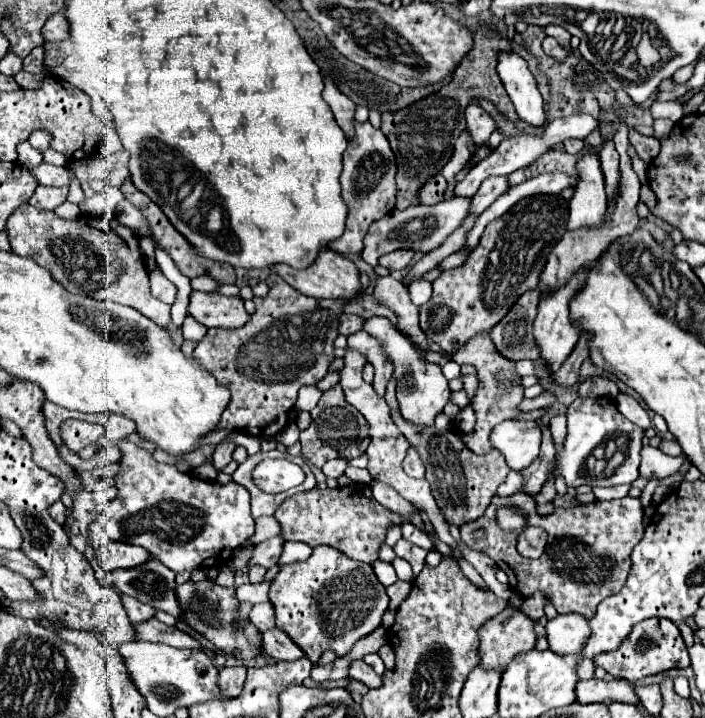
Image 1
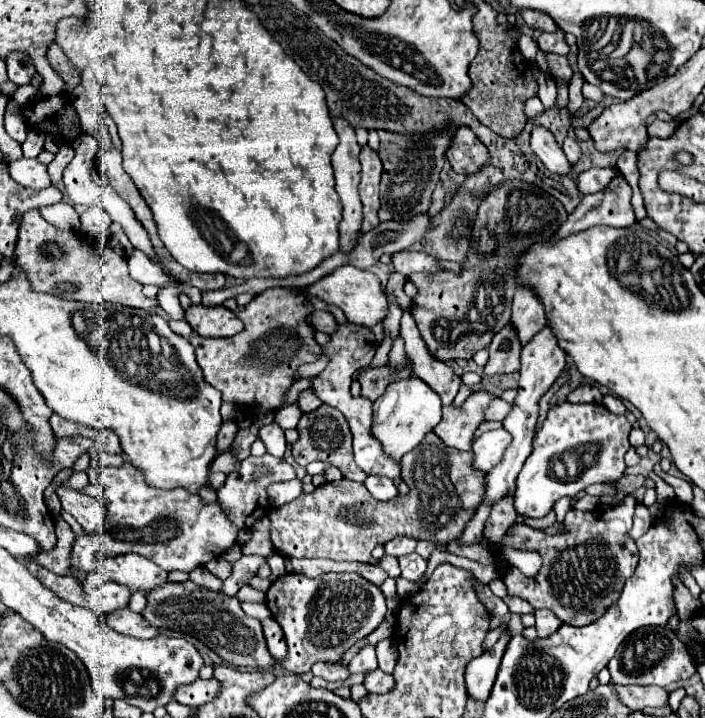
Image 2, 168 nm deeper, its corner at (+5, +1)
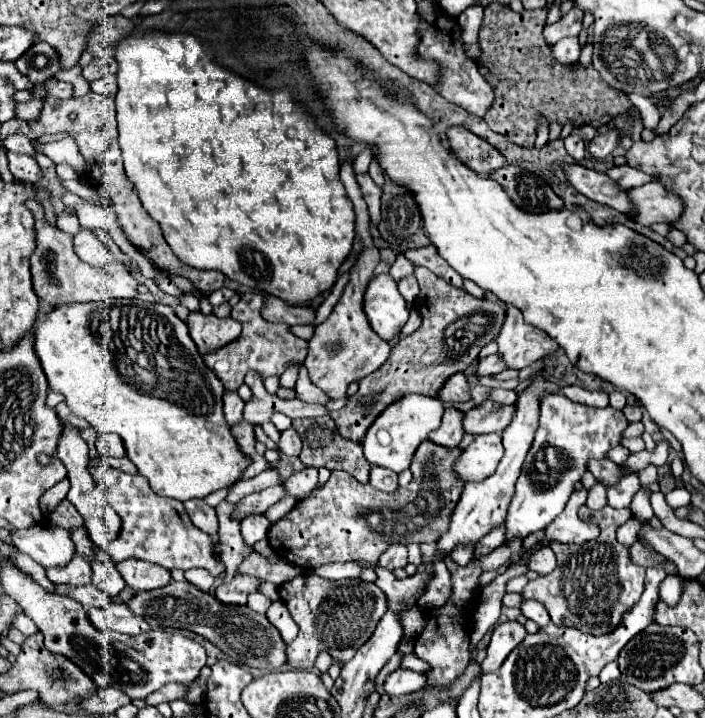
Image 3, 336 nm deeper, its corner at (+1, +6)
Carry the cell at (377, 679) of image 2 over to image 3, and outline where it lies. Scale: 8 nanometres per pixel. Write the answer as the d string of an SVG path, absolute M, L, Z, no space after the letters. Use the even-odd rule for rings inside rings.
M398 668L396 672L392 672L386 682L384 682L384 690L390 696L402 696L402 694L412 694L418 692L426 686L426 676L414 670L404 670Z

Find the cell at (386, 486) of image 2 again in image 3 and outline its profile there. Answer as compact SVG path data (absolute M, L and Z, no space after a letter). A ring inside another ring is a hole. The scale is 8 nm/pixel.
M372 466L370 484L382 492L394 492L398 488L398 474L380 466Z

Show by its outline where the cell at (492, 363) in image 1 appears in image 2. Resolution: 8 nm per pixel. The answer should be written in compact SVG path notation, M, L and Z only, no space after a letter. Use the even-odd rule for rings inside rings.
M474 391L462 407L444 407L442 421L434 427L434 433L450 447L460 451L470 451L474 441L474 431L484 421L486 405L496 399L492 393Z

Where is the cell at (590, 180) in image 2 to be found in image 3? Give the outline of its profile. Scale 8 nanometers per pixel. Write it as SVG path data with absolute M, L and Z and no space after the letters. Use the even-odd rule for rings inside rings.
M624 164L624 166L616 166L616 168L608 170L606 174L608 174L616 184L620 184L620 186L626 188L626 190L638 188L638 186L642 186L642 184L648 184L648 182L656 180L656 176L646 176L646 174L634 170L634 168L626 166L626 164Z

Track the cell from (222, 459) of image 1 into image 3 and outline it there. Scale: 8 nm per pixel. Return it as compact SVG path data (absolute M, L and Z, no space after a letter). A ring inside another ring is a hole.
M224 392L224 416L228 424L236 424L242 420L244 400L236 392Z

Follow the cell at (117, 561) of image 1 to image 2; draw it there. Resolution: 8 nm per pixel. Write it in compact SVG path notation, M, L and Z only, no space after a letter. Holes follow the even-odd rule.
M126 553L122 557L102 559L98 571L106 573L112 581L130 587L132 591L150 591L156 585L166 583L166 571L158 569L150 559L138 557L136 553Z

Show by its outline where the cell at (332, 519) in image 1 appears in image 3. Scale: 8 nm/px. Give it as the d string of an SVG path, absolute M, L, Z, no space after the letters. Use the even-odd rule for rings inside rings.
M424 440L418 446L412 460L412 482L408 484L408 488L398 488L396 492L390 492L390 494L374 490L370 484L358 484L346 472L332 472L324 488L314 490L310 498L306 498L304 502L298 502L282 520L270 526L268 542L274 548L274 552L282 556L282 560L306 570L314 570L330 562L358 562L364 568L374 568L382 552L386 552L388 544L408 546L412 542L414 544L438 542L438 538L448 528L450 514L464 488L464 484L456 480L452 470L452 464L460 454L462 454L460 448L444 448L430 440Z

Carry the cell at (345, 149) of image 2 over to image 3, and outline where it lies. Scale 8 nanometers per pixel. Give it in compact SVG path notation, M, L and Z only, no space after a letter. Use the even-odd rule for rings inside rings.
M346 162L340 170L340 178L342 178L342 184L346 188L346 194L348 198L352 200L354 204L354 212L356 212L356 232L360 234L362 238L362 244L364 244L364 250L356 262L356 266L350 270L350 282L348 286L344 288L342 292L342 298L338 300L338 304L334 306L332 314L328 316L326 322L322 322L320 326L316 326L314 330L314 336L308 340L308 356L304 360L304 366L308 368L308 374L310 374L310 380L322 388L330 398L344 398L346 394L346 388L356 382L356 380L362 380L364 376L372 374L376 368L380 368L388 356L390 356L390 344L386 340L382 340L368 324L366 320L366 314L364 314L364 308L362 308L362 300L364 300L364 292L366 292L366 284L370 282L372 278L372 270L374 266L378 264L380 260L380 252L378 248L372 244L372 236L368 232L368 210L366 210L366 204L362 202L362 196L360 196L360 186L356 184L356 174L352 170L352 164ZM330 342L340 342L340 350L338 352L330 352L326 348L326 344Z

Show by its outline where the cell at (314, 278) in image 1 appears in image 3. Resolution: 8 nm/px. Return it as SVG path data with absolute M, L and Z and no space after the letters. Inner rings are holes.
M380 274L370 280L364 296L364 312L372 330L382 340L388 342L400 334L408 322L408 308L390 274Z

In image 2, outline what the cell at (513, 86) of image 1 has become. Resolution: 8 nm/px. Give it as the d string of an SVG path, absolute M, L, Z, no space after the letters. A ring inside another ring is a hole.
M534 123L532 133L530 133L530 147L550 171L560 173L560 175L566 175L570 171L570 163L564 151L558 147L554 135L546 127Z

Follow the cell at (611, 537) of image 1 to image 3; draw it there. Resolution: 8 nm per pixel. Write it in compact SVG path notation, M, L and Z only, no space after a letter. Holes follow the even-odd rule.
M582 506L578 516L580 520L598 524L602 530L600 536L584 546L560 542L550 544L558 558L556 570L528 582L528 586L522 590L522 598L540 600L546 606L552 622L558 626L572 626L586 634L606 634L612 632L622 622L622 616L640 600L646 570L632 564L628 558L628 546L622 546L616 540L616 528L632 518L628 508L616 510L604 506L602 510L594 512Z

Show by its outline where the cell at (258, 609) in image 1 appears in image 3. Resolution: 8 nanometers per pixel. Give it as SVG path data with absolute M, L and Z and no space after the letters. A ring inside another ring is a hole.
M254 592L254 594L250 594L248 596L248 608L252 608L254 612L260 612L260 614L264 614L266 610L268 610L268 606L270 606L272 602L270 602L270 598L268 596L264 596L262 592Z

